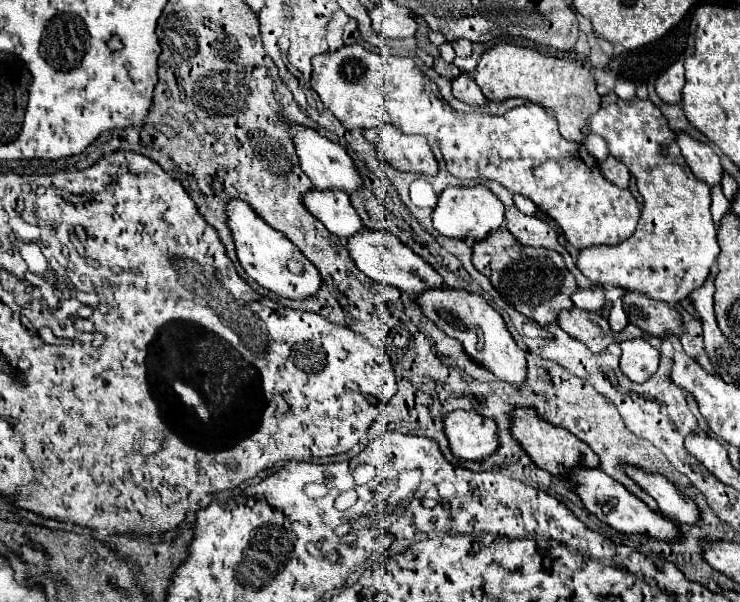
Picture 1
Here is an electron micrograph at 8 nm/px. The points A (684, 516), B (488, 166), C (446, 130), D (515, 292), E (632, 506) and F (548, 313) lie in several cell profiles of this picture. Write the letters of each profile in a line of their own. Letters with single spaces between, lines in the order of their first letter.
A
B C
D F
E

